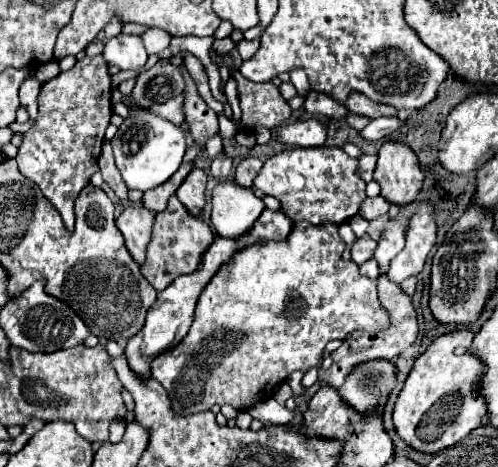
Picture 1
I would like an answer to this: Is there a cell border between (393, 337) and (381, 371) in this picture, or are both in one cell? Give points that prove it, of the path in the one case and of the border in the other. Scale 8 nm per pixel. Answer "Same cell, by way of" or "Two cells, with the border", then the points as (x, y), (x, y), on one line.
Two cells, with the border (338, 388), (345, 384), (346, 376), (349, 376), (350, 372), (354, 371), (354, 368), (367, 363), (367, 361), (385, 360), (394, 363)

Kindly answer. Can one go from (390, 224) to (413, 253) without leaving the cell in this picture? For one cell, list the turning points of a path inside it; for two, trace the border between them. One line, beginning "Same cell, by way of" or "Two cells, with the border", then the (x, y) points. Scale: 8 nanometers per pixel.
Two cells, with the border (387, 272), (389, 270), (390, 264), (392, 263), (392, 260), (405, 248), (406, 225)

